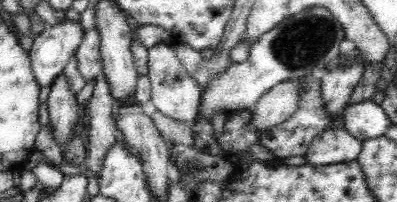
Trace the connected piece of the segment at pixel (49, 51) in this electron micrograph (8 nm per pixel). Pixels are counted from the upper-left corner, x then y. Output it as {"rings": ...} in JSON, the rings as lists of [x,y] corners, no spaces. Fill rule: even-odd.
{"rings":[[[67,20],[54,27],[46,27],[34,39],[27,54],[40,89],[50,86],[54,77],[64,69],[83,41],[83,35],[80,23]]]}

